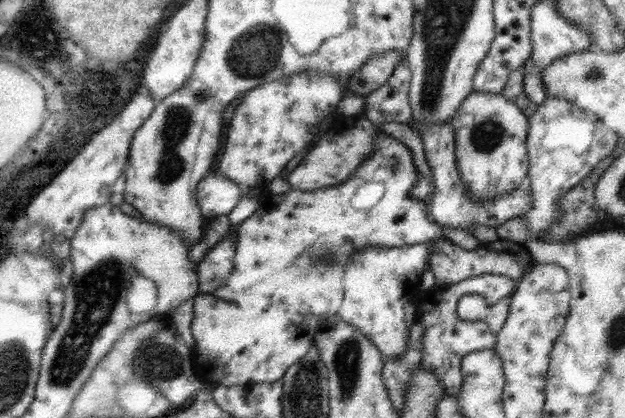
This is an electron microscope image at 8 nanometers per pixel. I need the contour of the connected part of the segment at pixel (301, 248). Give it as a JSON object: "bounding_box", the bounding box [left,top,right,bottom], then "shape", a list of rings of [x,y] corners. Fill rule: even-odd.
{"bounding_box":[215,129,480,335],"shape":[[[381,129],[375,130],[378,135],[373,153],[345,182],[313,192],[290,189],[286,193],[265,200],[248,219],[236,227],[234,267],[227,282],[216,290],[215,296],[235,304],[249,305],[249,308],[265,306],[275,308],[275,312],[281,314],[283,320],[289,322],[291,318],[293,324],[297,324],[297,328],[301,324],[303,332],[313,335],[326,318],[337,314],[344,297],[342,280],[345,267],[355,251],[371,246],[401,247],[423,244],[442,238],[455,241],[457,246],[465,250],[473,250],[479,246],[480,240],[463,229],[441,227],[433,222],[428,209],[409,208],[409,190],[415,186],[419,173],[413,164],[411,150],[400,140],[387,136]],[[366,182],[380,182],[386,191],[373,208],[369,210],[353,208],[351,199],[357,188]]]}

